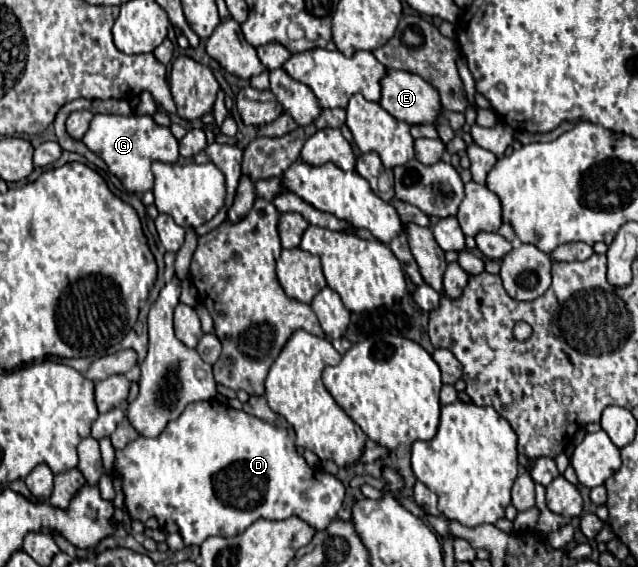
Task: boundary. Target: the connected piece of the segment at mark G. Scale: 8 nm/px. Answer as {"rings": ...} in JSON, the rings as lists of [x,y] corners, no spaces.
{"rings":[[[94,114],[88,132],[82,142],[96,152],[108,166],[110,174],[114,174],[122,186],[132,194],[144,194],[152,190],[152,162],[174,164],[178,162],[178,140],[172,136],[170,128],[158,126],[152,116],[120,116],[120,114]]]}

